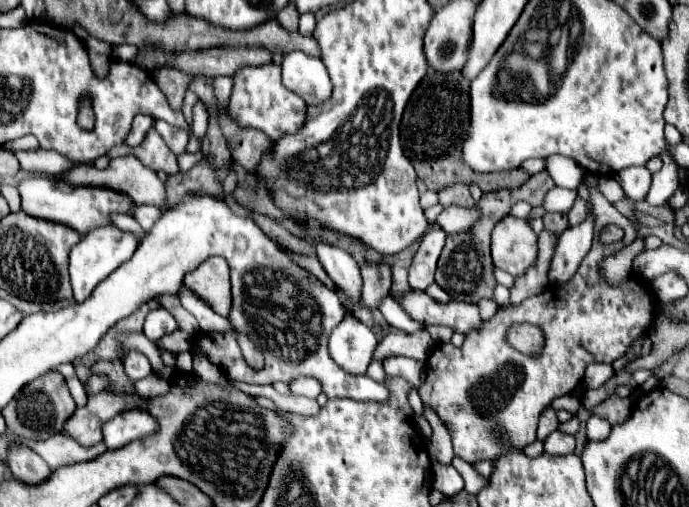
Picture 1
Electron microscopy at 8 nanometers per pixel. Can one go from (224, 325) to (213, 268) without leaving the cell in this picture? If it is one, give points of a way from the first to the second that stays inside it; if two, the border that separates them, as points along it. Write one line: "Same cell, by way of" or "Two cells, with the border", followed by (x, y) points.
Two cells, with the border (183, 284), (189, 287), (191, 292), (198, 294), (205, 300), (216, 313), (228, 318)

